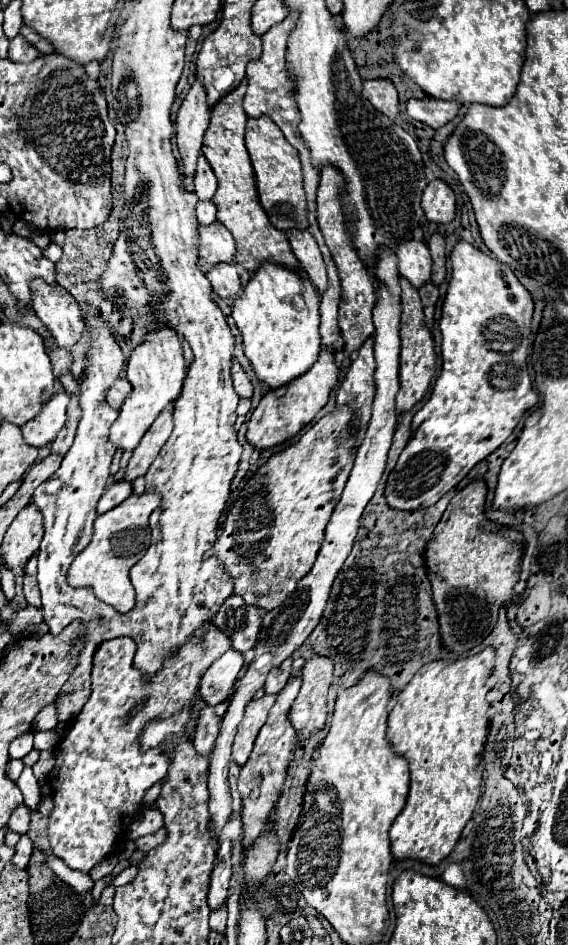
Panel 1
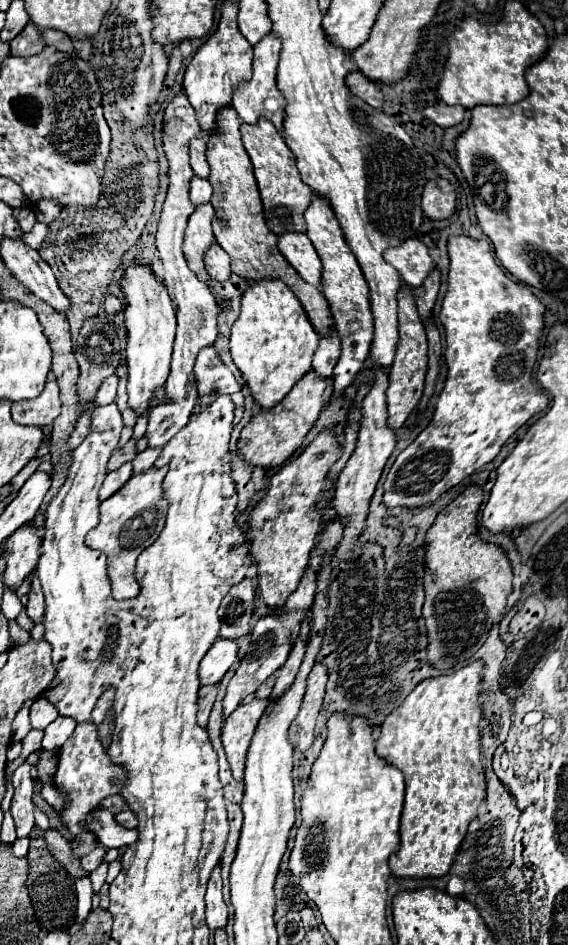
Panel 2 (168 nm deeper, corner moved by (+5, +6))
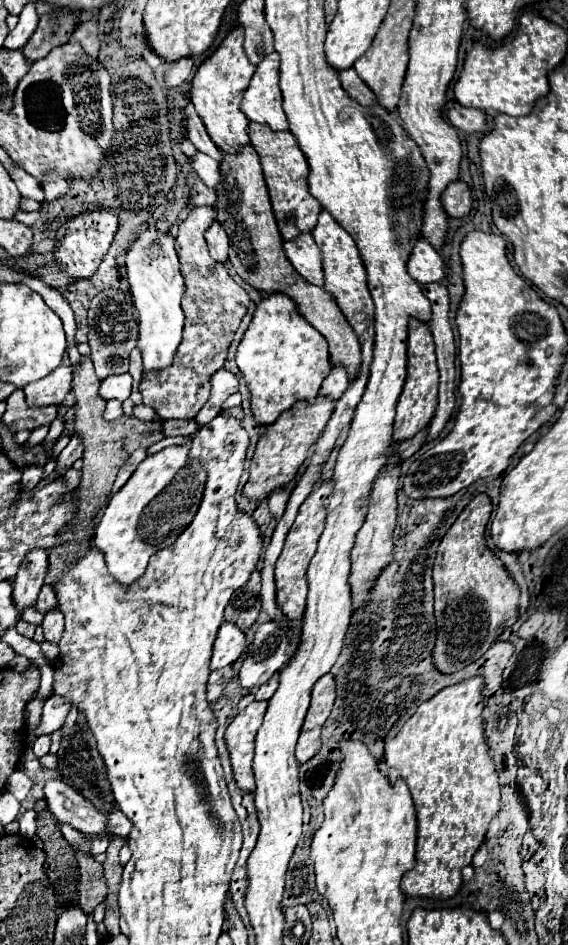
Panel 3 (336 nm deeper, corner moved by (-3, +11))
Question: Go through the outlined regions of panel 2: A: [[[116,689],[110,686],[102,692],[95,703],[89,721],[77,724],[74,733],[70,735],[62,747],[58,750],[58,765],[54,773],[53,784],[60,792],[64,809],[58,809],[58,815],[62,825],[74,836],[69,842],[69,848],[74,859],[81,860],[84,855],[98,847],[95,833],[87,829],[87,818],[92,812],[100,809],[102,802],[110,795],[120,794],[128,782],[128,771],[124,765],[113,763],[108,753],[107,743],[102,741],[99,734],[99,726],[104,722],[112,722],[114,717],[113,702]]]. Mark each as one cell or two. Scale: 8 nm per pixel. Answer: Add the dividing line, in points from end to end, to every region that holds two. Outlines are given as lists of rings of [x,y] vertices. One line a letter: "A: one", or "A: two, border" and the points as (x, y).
A: one

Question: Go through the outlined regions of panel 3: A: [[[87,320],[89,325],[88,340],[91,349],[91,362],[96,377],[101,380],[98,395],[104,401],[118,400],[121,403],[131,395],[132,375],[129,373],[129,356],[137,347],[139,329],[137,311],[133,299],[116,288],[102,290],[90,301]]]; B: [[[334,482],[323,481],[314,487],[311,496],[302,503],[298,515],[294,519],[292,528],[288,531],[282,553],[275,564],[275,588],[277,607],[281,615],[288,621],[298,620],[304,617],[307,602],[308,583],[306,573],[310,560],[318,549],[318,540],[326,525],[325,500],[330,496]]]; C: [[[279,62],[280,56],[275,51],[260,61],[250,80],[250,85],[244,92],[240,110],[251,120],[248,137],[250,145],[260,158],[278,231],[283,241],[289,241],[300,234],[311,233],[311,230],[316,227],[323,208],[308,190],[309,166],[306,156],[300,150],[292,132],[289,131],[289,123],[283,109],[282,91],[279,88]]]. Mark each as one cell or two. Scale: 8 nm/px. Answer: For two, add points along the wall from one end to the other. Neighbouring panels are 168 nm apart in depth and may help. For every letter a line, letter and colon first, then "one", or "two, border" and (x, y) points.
A: two, border (128, 373), (108, 375), (101, 381)
B: one
C: two, border (251, 121), (264, 123), (273, 130), (288, 131)

